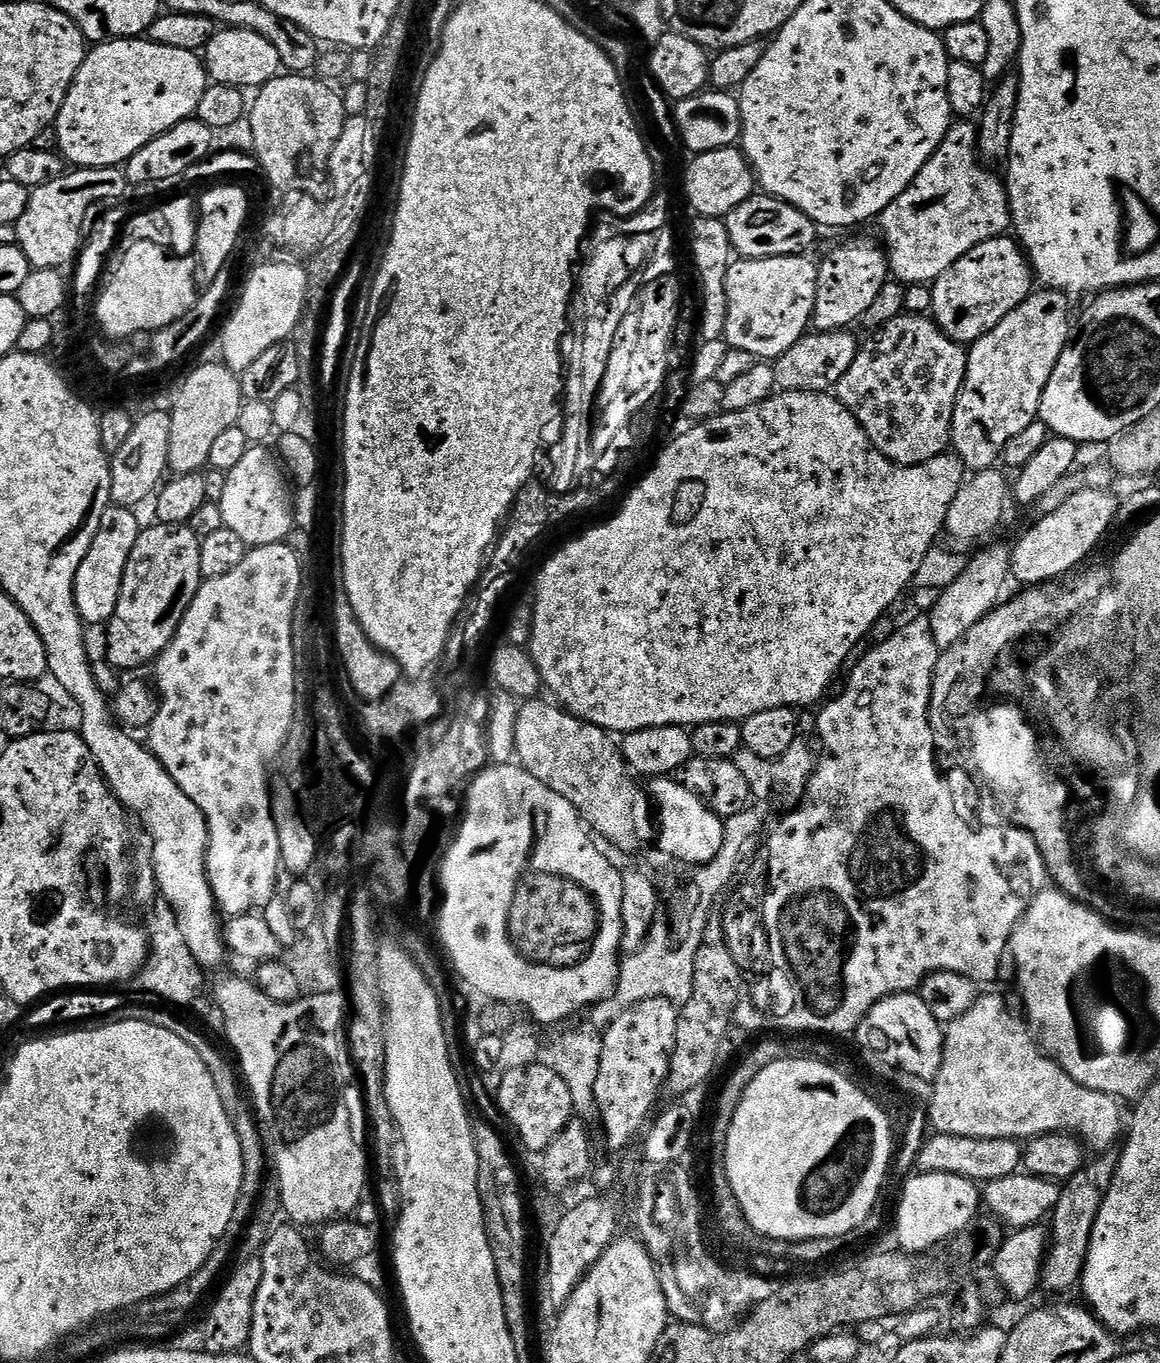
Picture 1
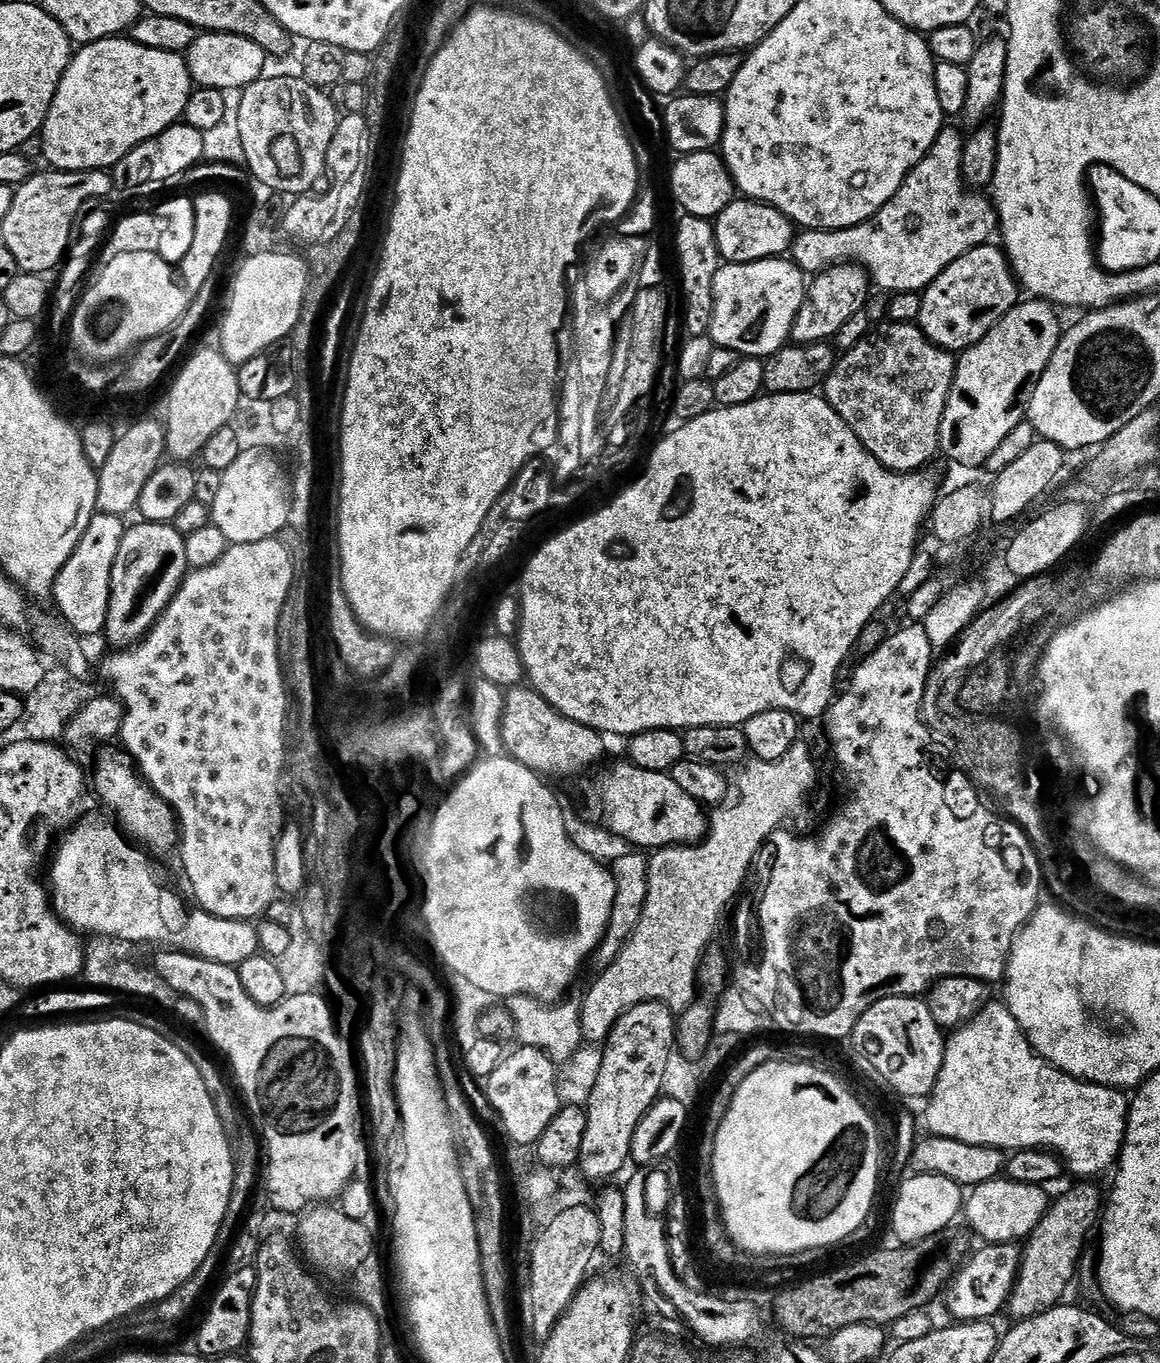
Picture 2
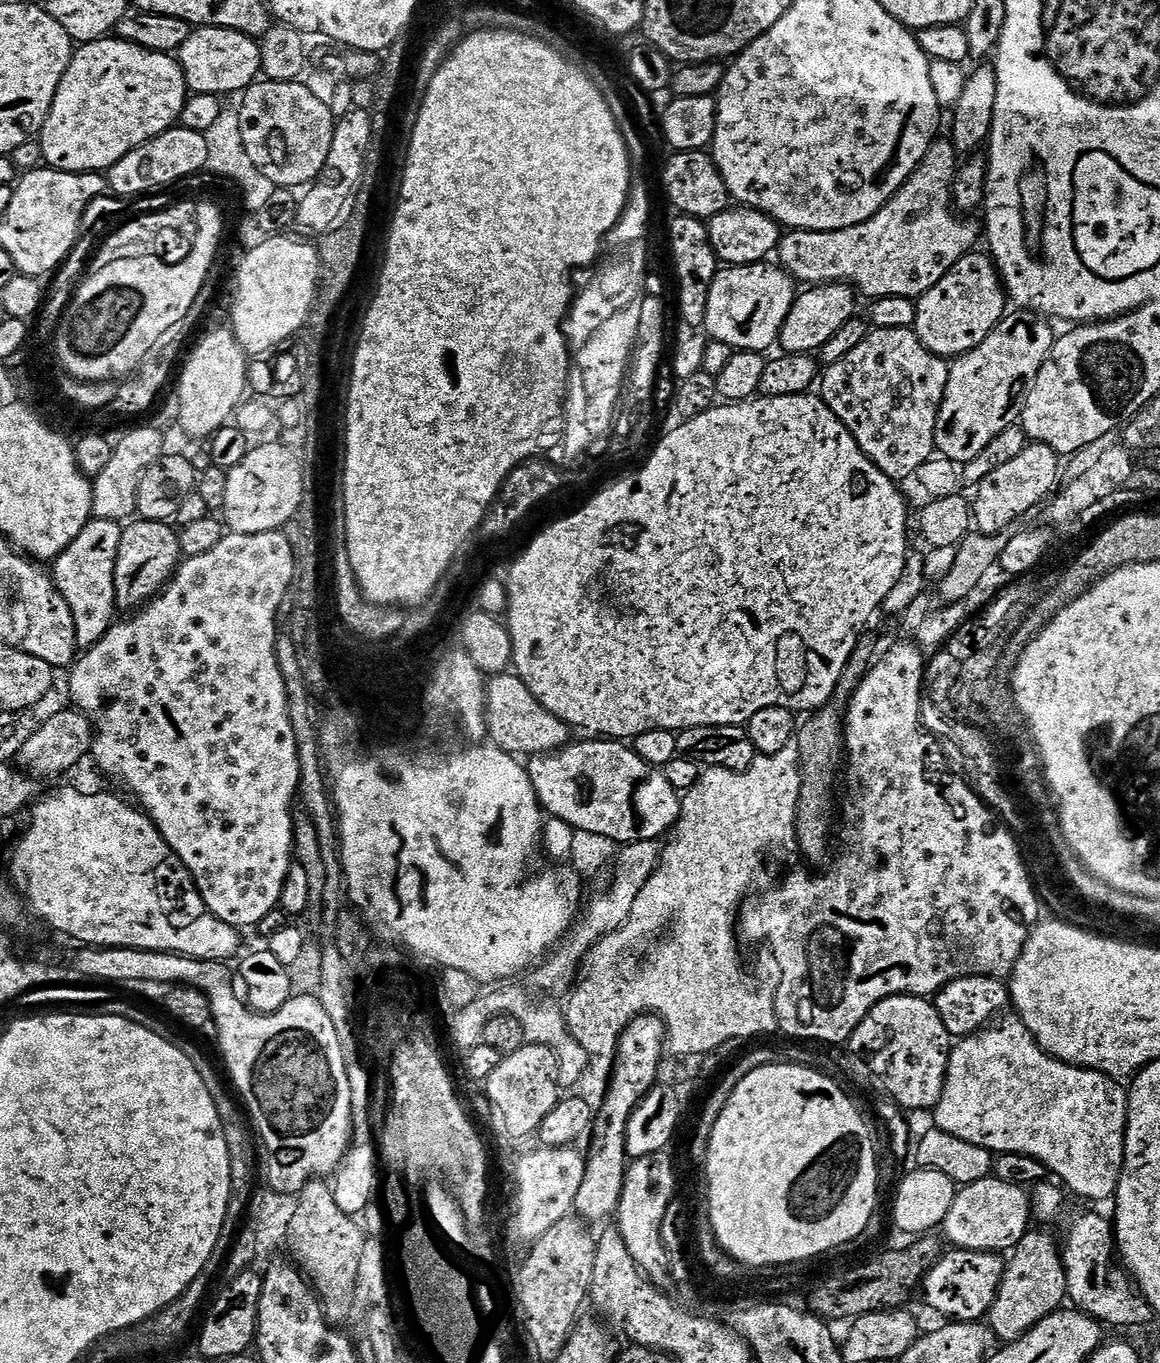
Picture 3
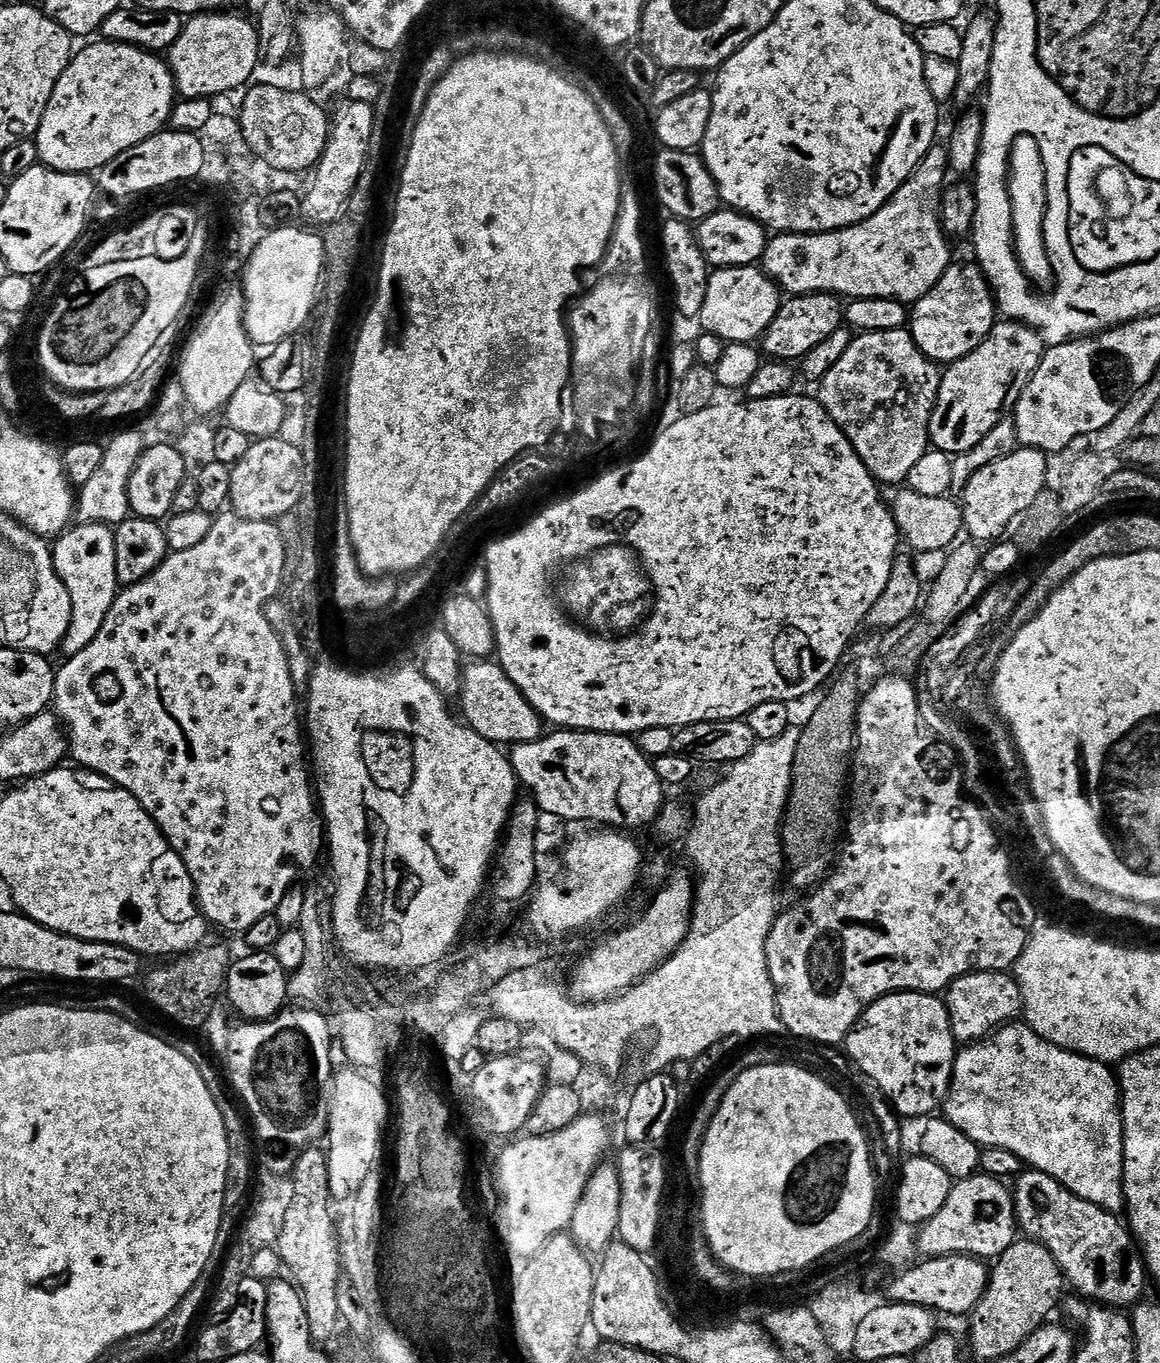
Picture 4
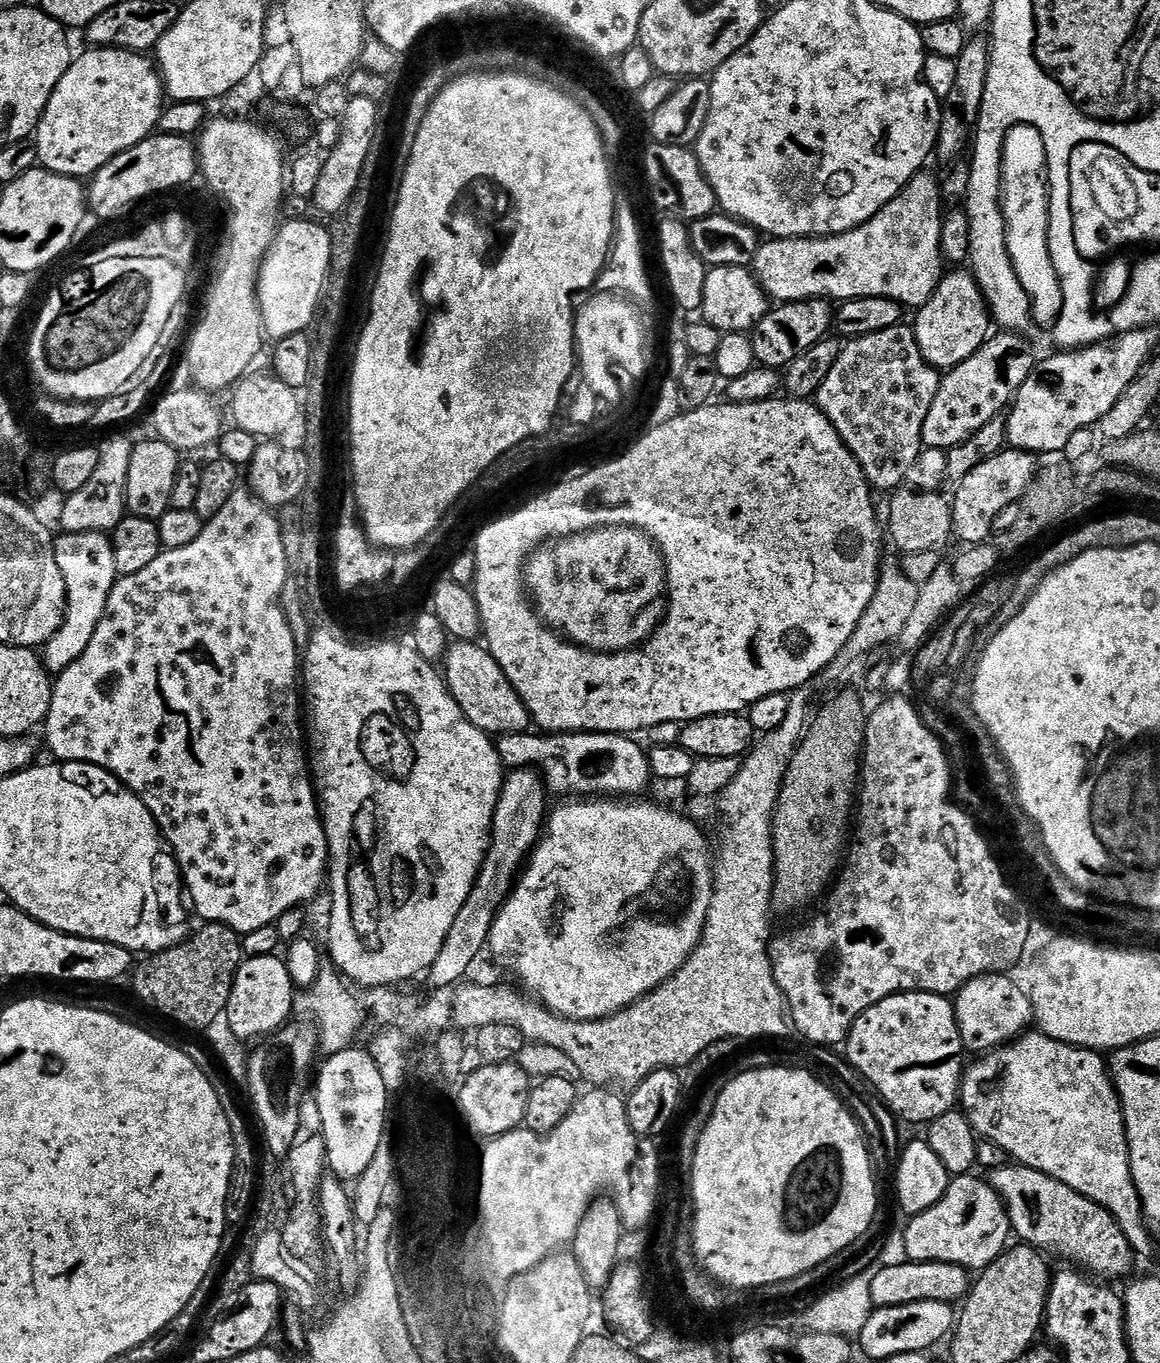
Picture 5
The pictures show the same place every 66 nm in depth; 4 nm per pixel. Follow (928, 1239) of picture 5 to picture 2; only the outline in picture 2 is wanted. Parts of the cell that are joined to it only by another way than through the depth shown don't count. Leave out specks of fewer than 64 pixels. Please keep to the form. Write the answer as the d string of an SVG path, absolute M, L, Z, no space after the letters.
M997 1178L978 1184L967 1193L962 1216L963 1219L968 1219L967 1227L977 1237L981 1236L981 1241L990 1244L1023 1242L1048 1213L1050 1196L1044 1192L1047 1191L1038 1184L1023 1184L1007 1178Z

